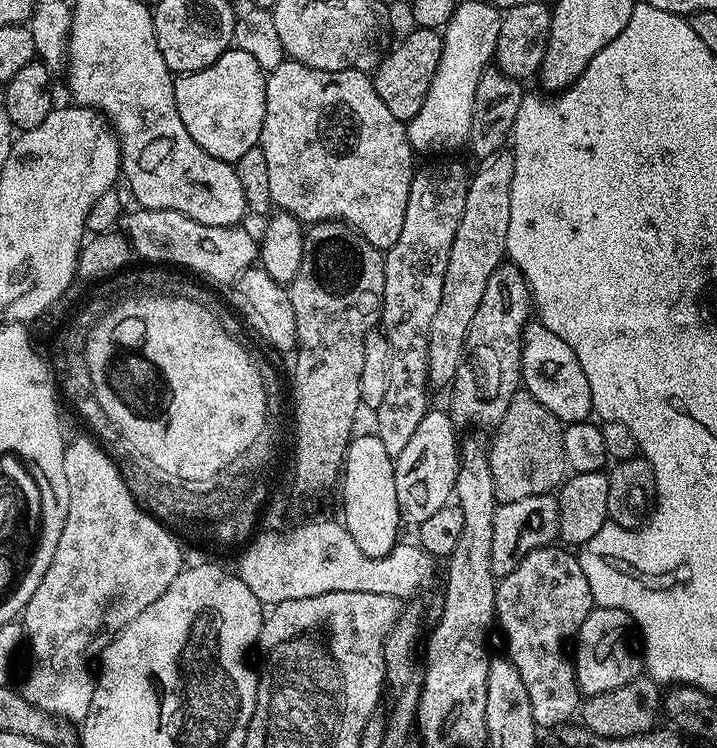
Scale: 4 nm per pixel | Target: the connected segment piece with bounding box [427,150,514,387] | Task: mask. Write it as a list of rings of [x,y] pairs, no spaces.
[[[501,150],[487,157],[481,164],[484,165],[477,172],[471,173],[468,182],[462,219],[450,248],[442,299],[430,322],[427,360],[428,381],[433,387],[451,385],[459,373],[470,322],[478,312],[490,274],[503,263],[507,255],[505,244],[510,224],[510,186],[514,182],[514,158],[511,151]]]

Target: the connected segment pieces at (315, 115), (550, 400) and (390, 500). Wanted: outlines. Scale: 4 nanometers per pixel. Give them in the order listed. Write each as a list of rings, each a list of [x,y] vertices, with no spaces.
[[[285,58],[273,72],[267,73],[264,85],[266,110],[258,147],[266,154],[273,205],[298,218],[305,226],[323,220],[343,220],[362,234],[370,246],[381,250],[394,246],[398,234],[402,234],[402,221],[406,219],[414,153],[405,121],[394,118],[386,110],[386,102],[378,98],[371,75],[358,70],[314,70]]]
[[[529,322],[524,328],[520,379],[523,391],[538,398],[538,402],[542,402],[542,406],[546,406],[546,410],[565,426],[588,420],[593,415],[590,382],[586,382],[586,374],[582,374],[578,354],[574,354],[554,330],[546,330],[546,326],[539,322]]]
[[[368,434],[368,436],[353,435],[344,455],[343,471],[346,474],[341,475],[338,481],[340,500],[342,503],[348,504],[344,508],[342,523],[350,534],[350,538],[354,538],[358,550],[362,550],[362,554],[366,554],[370,558],[382,558],[386,554],[390,554],[390,550],[394,550],[401,539],[400,524],[402,525],[402,517],[398,506],[398,493],[394,490],[395,469],[393,456],[386,454],[386,446],[382,446],[382,442],[375,434]]]

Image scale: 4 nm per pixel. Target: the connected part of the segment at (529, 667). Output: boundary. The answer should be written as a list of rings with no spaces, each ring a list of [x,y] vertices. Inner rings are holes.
[[[564,546],[534,550],[510,574],[499,577],[496,585],[495,623],[498,628],[500,624],[504,635],[503,651],[522,674],[526,694],[530,694],[530,710],[534,710],[534,722],[540,730],[566,723],[582,704],[570,645],[594,605],[579,559],[567,551],[571,552]]]

